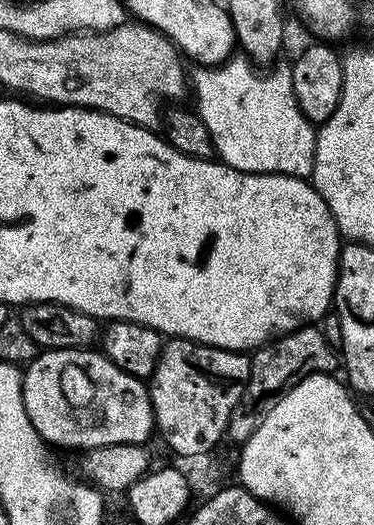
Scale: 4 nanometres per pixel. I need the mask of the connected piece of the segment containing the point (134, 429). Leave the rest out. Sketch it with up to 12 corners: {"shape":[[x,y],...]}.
{"shape":[[44,349],[25,412],[55,446],[143,444],[148,387],[94,349]]}

